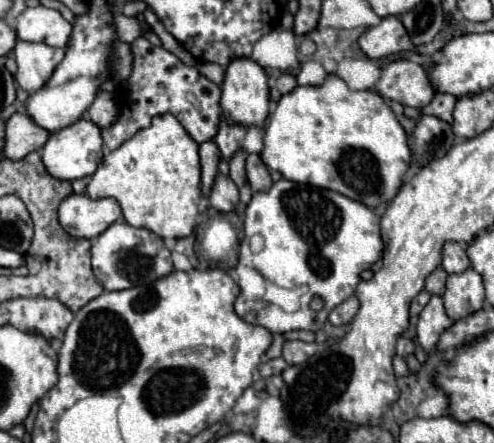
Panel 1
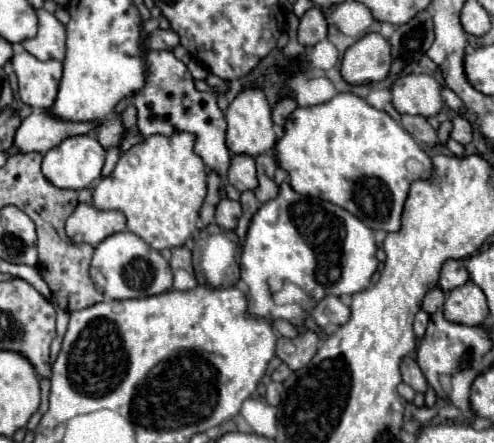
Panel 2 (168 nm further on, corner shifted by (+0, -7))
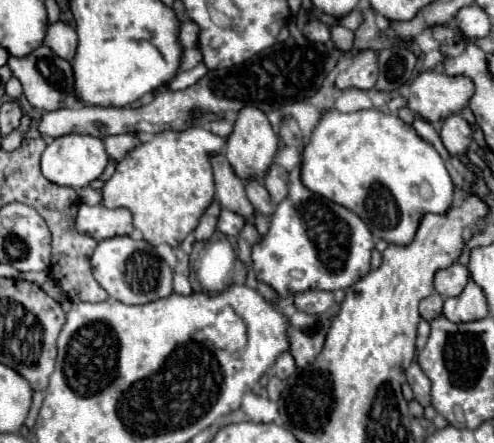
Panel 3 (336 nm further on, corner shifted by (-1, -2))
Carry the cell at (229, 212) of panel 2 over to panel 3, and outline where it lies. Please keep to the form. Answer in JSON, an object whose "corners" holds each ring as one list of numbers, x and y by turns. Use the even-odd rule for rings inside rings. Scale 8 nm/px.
{"corners":[[223,209,221,215,219,215,219,223,217,223,217,231,221,231,223,235,227,237,237,237,239,231,243,229,243,223,245,219,233,211,227,211]]}

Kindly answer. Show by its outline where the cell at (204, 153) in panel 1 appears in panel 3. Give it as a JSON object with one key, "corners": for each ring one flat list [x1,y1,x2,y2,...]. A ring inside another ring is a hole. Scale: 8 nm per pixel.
{"corners":[[213,201,213,203,211,203,211,207,203,213,203,217,201,217,201,221,199,221,197,229,193,231,193,235,195,235,195,239,197,239,197,241,207,241,207,239,211,239,211,237,213,237,215,227,217,227,219,211,221,211,219,203,217,203,217,201]]}

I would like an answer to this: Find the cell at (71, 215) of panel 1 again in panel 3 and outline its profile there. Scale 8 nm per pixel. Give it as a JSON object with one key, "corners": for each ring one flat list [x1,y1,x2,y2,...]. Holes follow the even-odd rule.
{"corners":[[79,205,79,213,75,219,75,227,79,233,91,235,97,241,117,237,117,235,131,235,131,211,127,209,107,209,105,205]]}

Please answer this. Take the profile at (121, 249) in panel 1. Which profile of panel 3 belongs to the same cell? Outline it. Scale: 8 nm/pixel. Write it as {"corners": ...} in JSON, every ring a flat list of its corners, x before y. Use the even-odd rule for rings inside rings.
{"corners":[[111,237,99,241,93,257,93,275,97,283,109,293,111,299,135,305,135,303,149,303,173,293,173,271,171,267,157,255,155,247,147,241,135,241,131,237]]}

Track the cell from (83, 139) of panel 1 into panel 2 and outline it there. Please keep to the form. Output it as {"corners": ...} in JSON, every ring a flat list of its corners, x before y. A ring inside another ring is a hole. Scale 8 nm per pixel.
{"corners":[[92,134,72,136,72,138,66,138,60,146,46,152,42,160,42,174,58,188,82,190,100,178,102,166,104,166,104,154,106,150,100,146,100,142]]}

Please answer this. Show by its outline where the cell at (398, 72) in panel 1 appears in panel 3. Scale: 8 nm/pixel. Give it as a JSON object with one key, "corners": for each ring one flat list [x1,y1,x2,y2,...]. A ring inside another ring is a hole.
{"corners":[[425,71,411,83,409,109,421,115,425,121,435,123,453,113,461,113,469,105,475,85,465,75,445,75,437,71]]}

